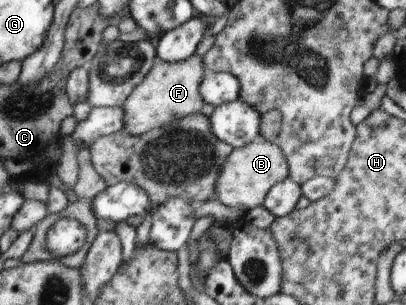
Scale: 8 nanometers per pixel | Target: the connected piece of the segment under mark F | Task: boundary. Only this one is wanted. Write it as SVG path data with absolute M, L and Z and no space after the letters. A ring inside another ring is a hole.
M194 54L186 60L169 63L160 60L152 68L136 91L123 104L125 109L125 132L132 135L143 135L155 128L166 127L175 120L183 119L191 114L198 114L204 106L204 99L200 96L200 83L206 69L200 55Z

